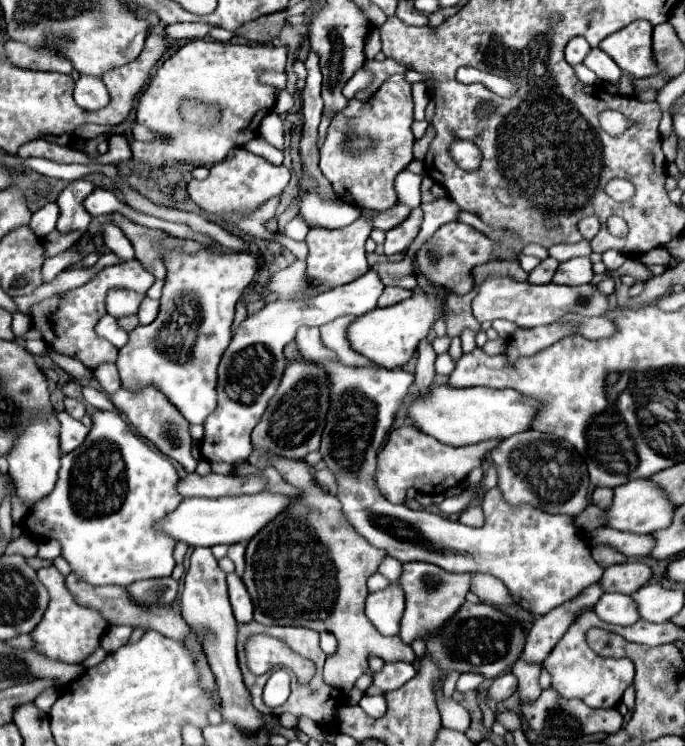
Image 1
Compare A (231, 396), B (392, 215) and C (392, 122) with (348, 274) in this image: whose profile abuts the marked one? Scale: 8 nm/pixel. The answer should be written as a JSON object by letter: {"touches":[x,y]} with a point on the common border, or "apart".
{"A":{"touches":[346,283]},"B":{"touches":[371,219]},"C":{"touches":[373,209]}}

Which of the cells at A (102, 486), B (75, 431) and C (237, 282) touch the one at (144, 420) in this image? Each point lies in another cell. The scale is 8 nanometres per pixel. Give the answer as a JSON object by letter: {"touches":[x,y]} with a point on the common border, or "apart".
{"A":{"touches":[143,438]},"B":"apart","C":{"touches":[163,395]}}

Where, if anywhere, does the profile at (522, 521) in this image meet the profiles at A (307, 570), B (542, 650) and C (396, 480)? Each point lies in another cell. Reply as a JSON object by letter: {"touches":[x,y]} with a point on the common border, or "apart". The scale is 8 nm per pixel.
{"A":{"touches":[355,530]},"B":{"touches":[567,600]},"C":{"touches":[376,473]}}

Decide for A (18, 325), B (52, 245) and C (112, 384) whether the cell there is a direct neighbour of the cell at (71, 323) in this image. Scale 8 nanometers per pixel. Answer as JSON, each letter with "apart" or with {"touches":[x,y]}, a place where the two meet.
{"A":{"touches":[30,319]},"B":"apart","C":{"touches":[103,363]}}

